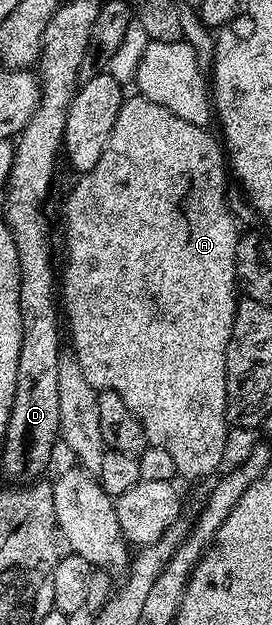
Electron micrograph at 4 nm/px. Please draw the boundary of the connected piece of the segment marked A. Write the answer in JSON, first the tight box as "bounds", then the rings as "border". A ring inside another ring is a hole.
{"bounds":[60,95,240,479],"border":[[[131,95],[131,99],[130,96],[123,98],[116,125],[108,137],[104,153],[100,153],[100,161],[96,161],[96,169],[85,172],[66,199],[66,273],[60,277],[60,299],[66,302],[64,319],[70,322],[70,339],[74,342],[72,355],[88,384],[97,392],[120,393],[120,397],[124,397],[124,405],[128,405],[140,421],[147,444],[167,451],[181,478],[202,479],[212,474],[226,455],[226,354],[239,301],[234,270],[240,227],[228,206],[228,159],[213,130],[192,125],[184,121],[184,117],[176,117],[176,113],[164,109],[164,105],[156,105],[156,101],[148,101],[142,95]]]}

